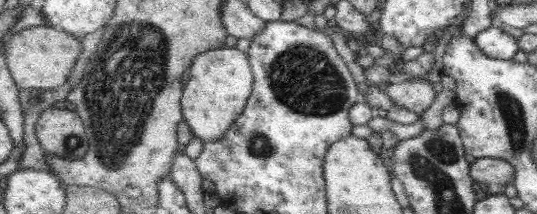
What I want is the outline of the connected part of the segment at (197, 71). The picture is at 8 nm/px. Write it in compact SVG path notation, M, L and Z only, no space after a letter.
M217 48L201 52L193 60L190 75L181 99L185 122L201 141L218 141L236 123L247 107L255 83L252 64L247 53L237 48Z

